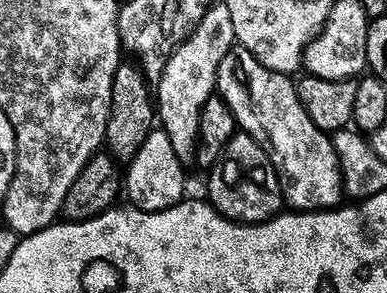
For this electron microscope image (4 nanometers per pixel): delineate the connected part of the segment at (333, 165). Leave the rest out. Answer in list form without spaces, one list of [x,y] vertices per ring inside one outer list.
[[[233,48],[226,56],[222,56],[222,64],[216,77],[215,93],[228,105],[237,127],[243,133],[250,135],[255,142],[266,143],[272,164],[276,167],[276,173],[280,175],[280,192],[284,196],[285,203],[293,211],[334,210],[341,205],[345,197],[344,180],[340,172],[340,161],[334,152],[334,144],[331,137],[320,130],[318,124],[310,120],[310,116],[306,116],[302,100],[298,100],[296,82],[289,75],[266,68],[258,60],[254,60],[254,56],[248,50]]]

